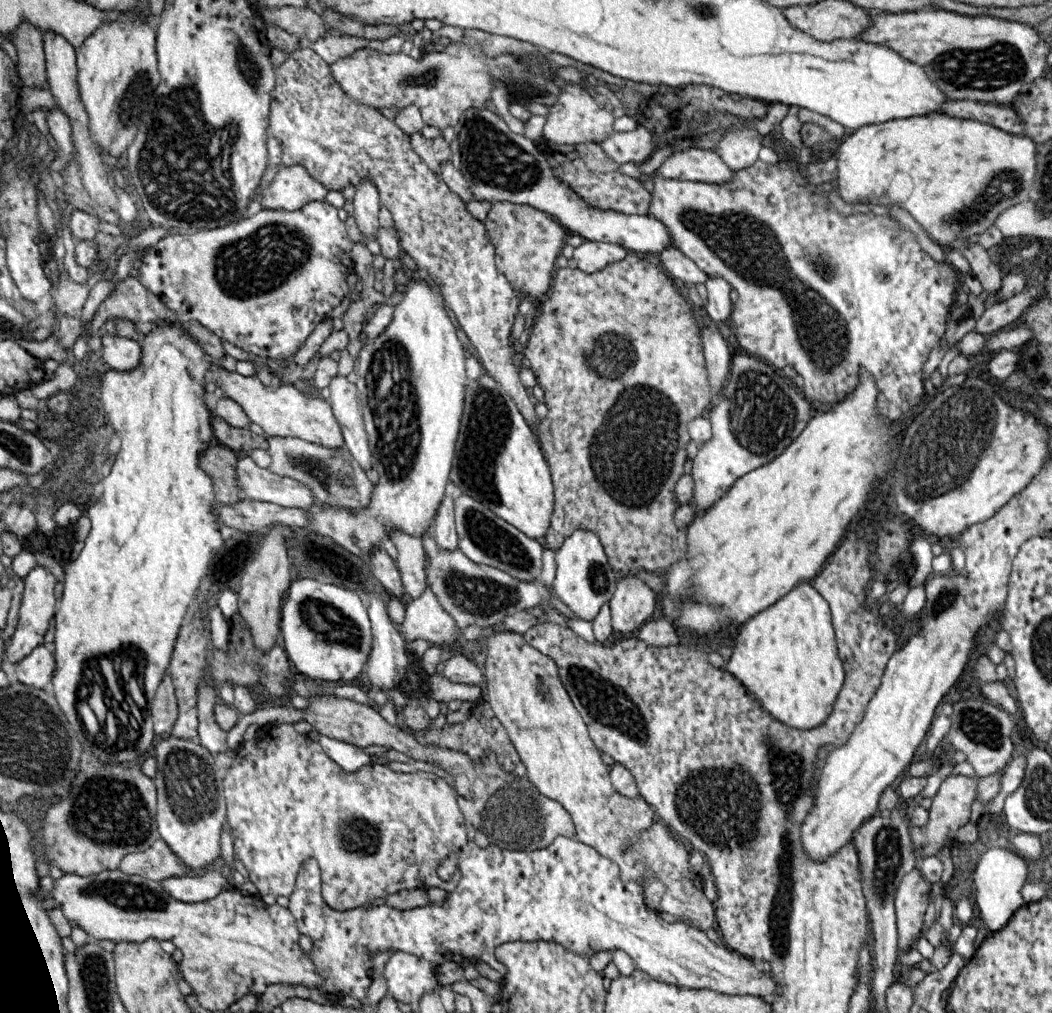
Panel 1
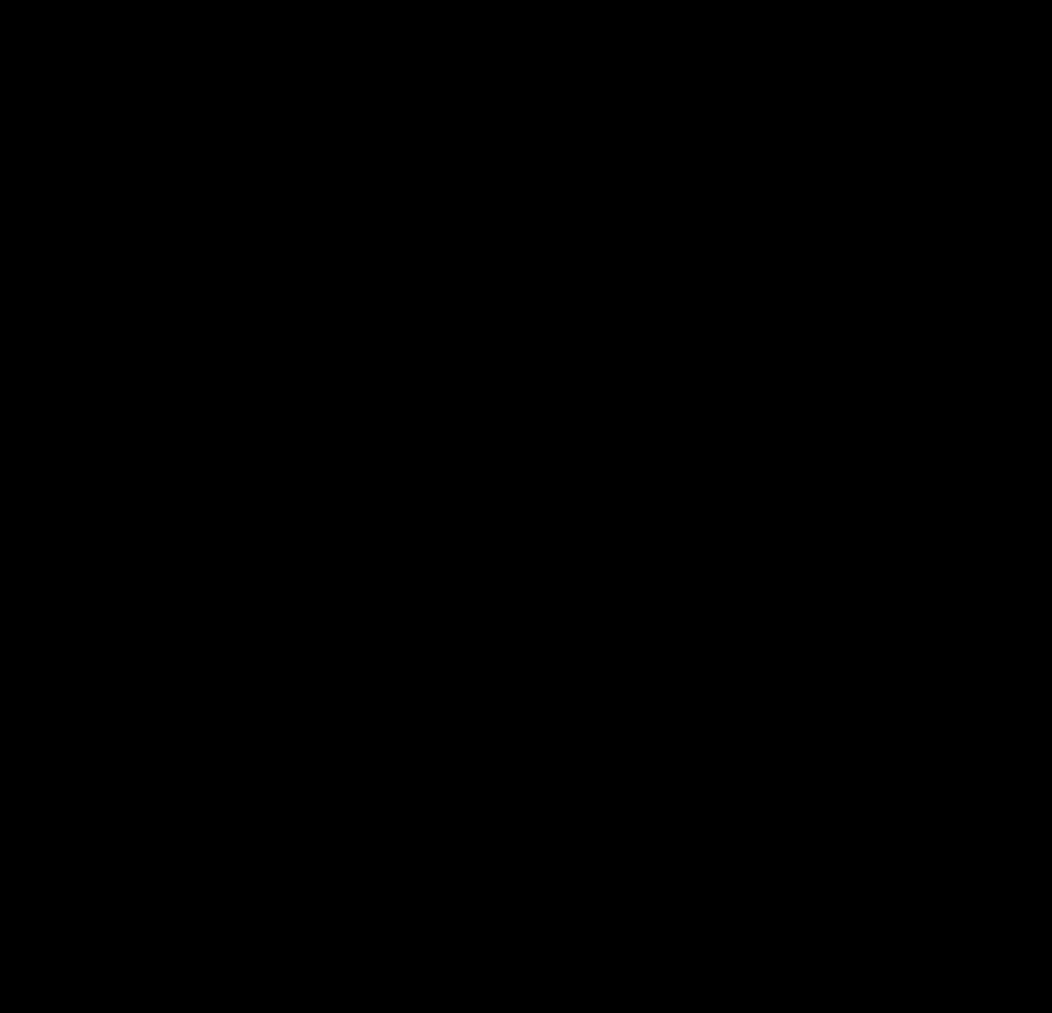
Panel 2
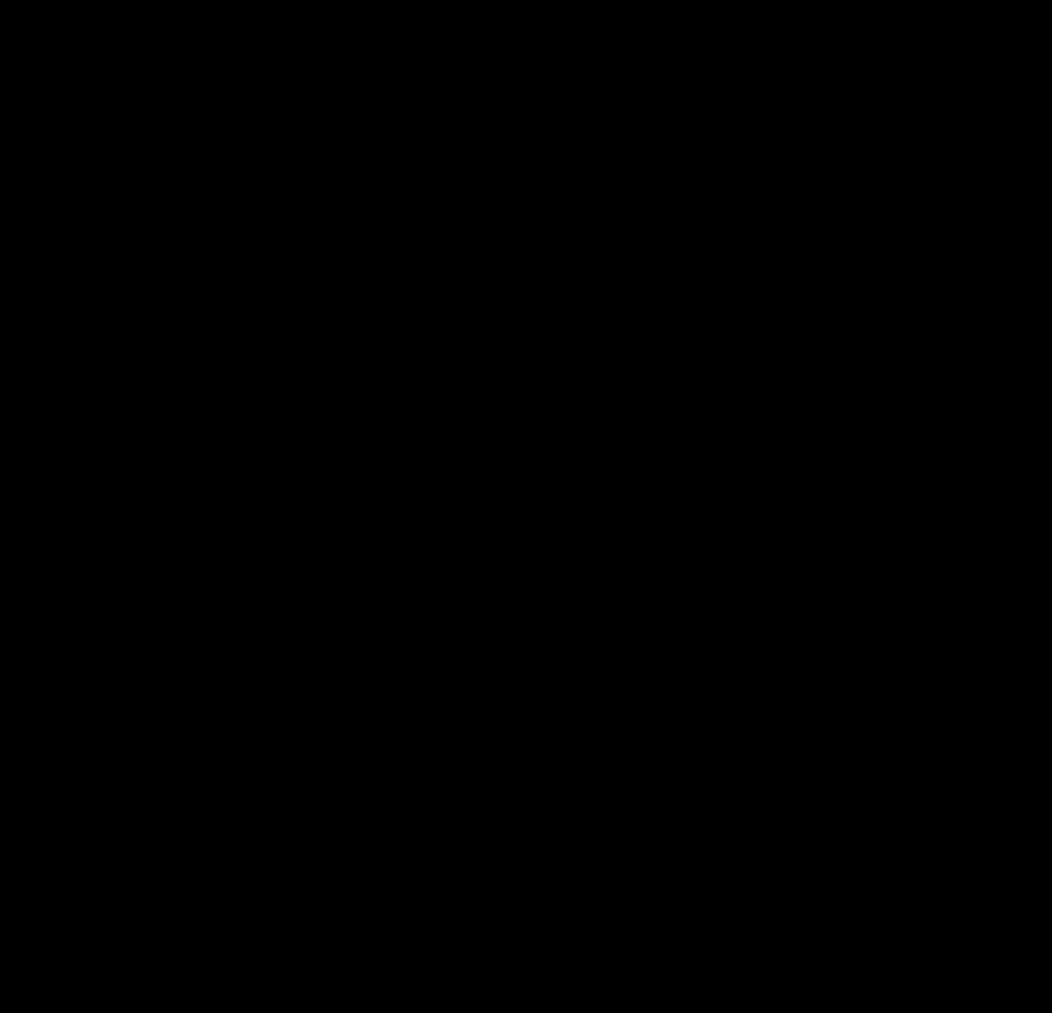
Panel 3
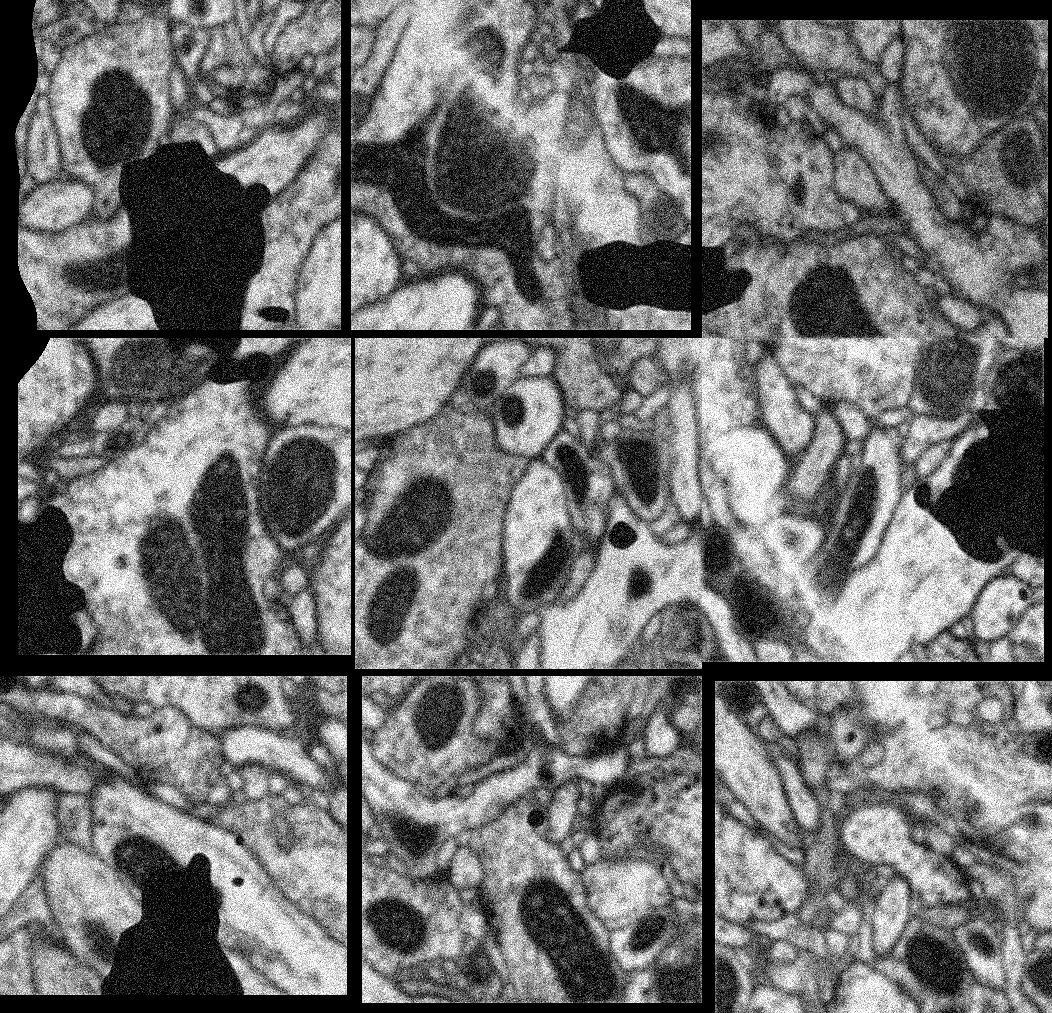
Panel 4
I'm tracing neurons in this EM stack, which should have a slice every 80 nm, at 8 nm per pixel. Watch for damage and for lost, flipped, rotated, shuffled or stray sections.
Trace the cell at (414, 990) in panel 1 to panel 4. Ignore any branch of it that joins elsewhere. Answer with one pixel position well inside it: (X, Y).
(854, 181)

